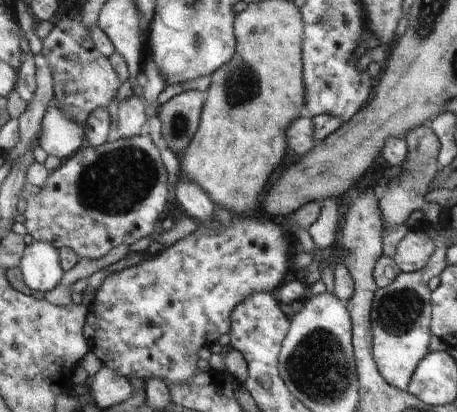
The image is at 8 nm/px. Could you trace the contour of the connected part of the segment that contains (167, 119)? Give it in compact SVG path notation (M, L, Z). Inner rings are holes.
M187 90L161 106L158 117L162 125L162 138L166 140L170 152L178 158L198 130L203 104L204 97L201 92Z

